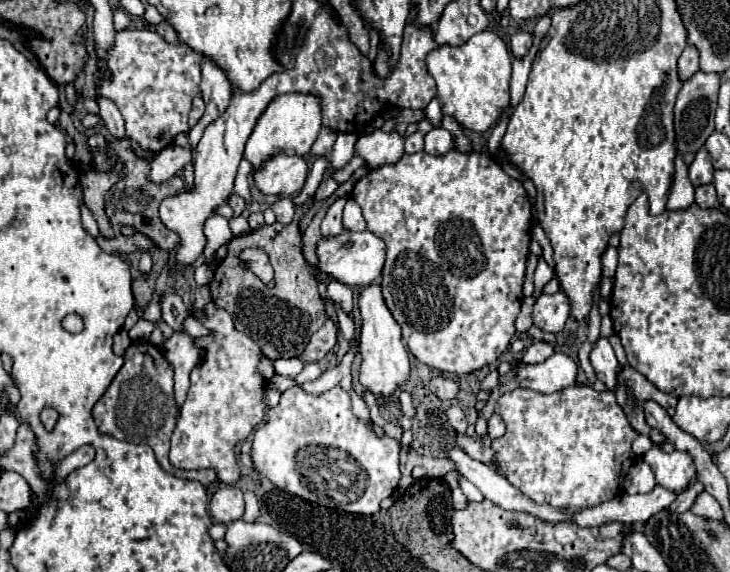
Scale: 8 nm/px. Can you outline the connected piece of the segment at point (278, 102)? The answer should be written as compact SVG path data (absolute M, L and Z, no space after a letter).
M289 93L289 95L279 95L273 99L273 103L267 107L267 111L259 117L245 149L245 159L253 165L253 171L265 163L265 159L271 159L273 155L307 155L317 133L321 129L321 109L319 109L319 99L313 95L299 95L299 93Z

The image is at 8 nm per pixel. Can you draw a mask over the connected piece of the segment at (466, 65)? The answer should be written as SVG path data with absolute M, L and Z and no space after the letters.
M481 31L459 47L441 45L427 55L429 75L437 81L437 99L445 115L451 115L463 129L483 133L493 127L509 107L511 55L507 45L493 31Z

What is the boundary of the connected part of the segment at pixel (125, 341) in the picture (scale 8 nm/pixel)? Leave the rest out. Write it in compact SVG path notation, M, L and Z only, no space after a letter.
M121 329L121 331L115 335L115 343L113 343L113 351L115 351L115 355L121 357L121 355L125 353L125 349L129 347L129 343L131 343L131 339L129 339L127 331Z

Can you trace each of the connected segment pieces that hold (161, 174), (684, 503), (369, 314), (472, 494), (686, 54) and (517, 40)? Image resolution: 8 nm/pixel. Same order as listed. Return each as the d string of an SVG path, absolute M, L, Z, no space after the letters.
M171 145L167 149L163 149L159 155L153 157L151 161L151 171L149 171L149 181L153 183L163 183L167 179L171 179L177 171L181 171L187 163L191 163L193 155L191 151Z
M695 483L695 485L691 485L685 493L681 493L675 501L673 501L673 505L669 507L671 511L677 511L677 513L683 513L683 511L689 511L691 509L691 505L695 503L695 499L697 499L697 495L699 493L703 493L705 491L705 487L703 487L703 483Z
M371 283L365 289L361 289L357 303L359 303L359 313L361 313L359 353L363 357L359 381L371 393L389 397L409 377L409 357L407 357L405 345L401 341L401 327L393 319L391 311L387 309L379 283Z
M459 477L459 487L461 487L461 491L465 493L465 497L467 497L469 501L481 501L481 499L483 499L483 495L479 493L479 489L477 489L469 479Z
M685 47L685 51L679 57L679 75L681 81L689 79L695 71L699 69L699 55L697 55L697 47Z
M517 31L513 37L511 37L511 51L515 57L523 57L533 45L533 35L527 33L527 31Z

